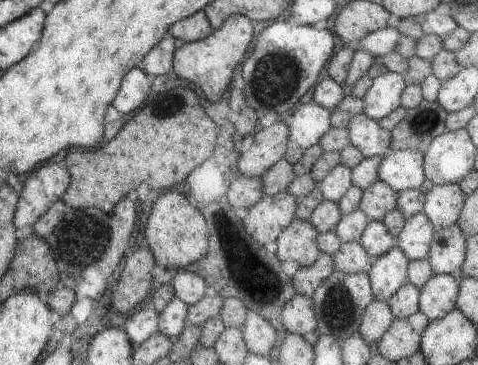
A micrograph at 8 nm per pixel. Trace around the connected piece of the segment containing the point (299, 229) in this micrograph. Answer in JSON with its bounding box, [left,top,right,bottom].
[275,218,320,267]

